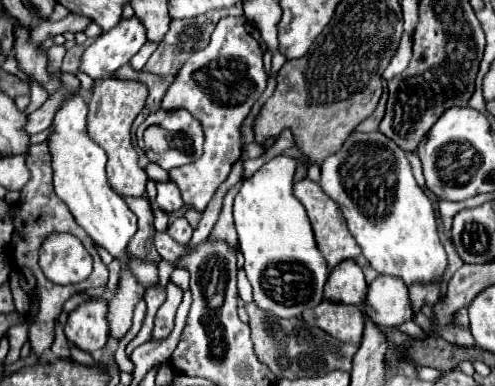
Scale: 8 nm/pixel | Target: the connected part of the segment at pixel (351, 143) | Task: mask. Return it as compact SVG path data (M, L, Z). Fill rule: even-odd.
M353 131L343 147L323 161L319 185L339 203L351 235L375 271L401 277L407 285L443 279L447 255L439 241L431 201L417 185L411 165L397 143L379 131ZM369 145L379 145L379 149L371 153Z

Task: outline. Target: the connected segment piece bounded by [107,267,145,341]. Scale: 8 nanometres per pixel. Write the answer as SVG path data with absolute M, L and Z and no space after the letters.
M121 267L121 279L119 279L119 289L115 291L115 297L109 301L109 337L115 341L121 341L127 331L131 329L131 319L133 319L133 309L135 305L143 299L145 291L135 283L135 275L127 271L127 267Z

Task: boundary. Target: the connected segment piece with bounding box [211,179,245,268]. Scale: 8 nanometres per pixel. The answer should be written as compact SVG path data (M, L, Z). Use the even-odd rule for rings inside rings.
M243 179L240 180L227 195L225 195L225 201L223 201L223 209L221 209L221 215L219 215L219 221L215 223L213 231L211 231L211 237L213 239L223 239L227 241L237 253L237 266L243 268L244 257L241 252L237 250L237 233L235 233L235 225L233 225L233 213L231 213L231 207L233 207L233 199L237 195L237 191L243 184Z

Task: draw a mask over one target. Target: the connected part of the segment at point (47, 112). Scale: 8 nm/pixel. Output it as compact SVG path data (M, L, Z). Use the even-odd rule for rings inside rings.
M63 89L53 95L51 99L47 99L37 111L33 111L29 117L27 117L27 127L23 127L23 131L27 131L27 135L35 135L35 133L41 133L45 131L51 123L53 123L53 115L55 111L59 109L61 101L63 101Z

